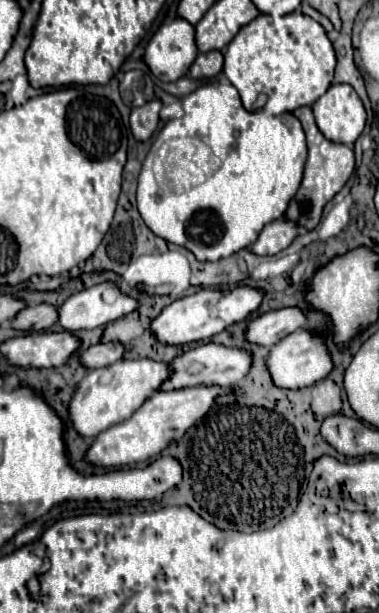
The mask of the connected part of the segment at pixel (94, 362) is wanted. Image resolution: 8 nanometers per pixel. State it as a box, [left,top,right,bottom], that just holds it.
[81,343,125,369]

